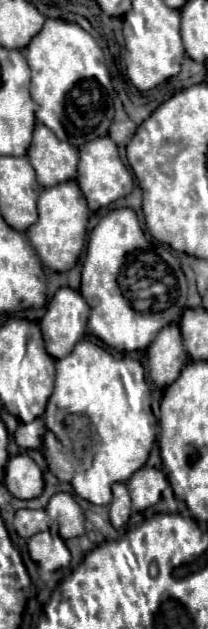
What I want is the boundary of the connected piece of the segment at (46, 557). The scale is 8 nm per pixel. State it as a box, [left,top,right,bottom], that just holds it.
[27,531,71,572]

